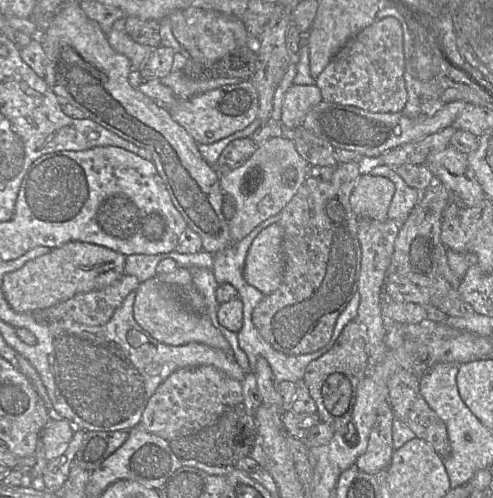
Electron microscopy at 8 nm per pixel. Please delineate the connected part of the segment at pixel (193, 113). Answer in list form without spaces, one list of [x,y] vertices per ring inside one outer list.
[[[133,69],[128,76],[132,87],[151,98],[165,109],[171,118],[181,125],[197,144],[219,141],[251,124],[258,114],[258,95],[250,80],[238,84],[225,85],[193,96],[187,100],[178,99],[171,88],[163,85],[156,77],[144,79],[139,69]]]

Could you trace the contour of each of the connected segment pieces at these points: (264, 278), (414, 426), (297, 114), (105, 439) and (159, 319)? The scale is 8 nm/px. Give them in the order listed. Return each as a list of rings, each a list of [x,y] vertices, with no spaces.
[[[273,223],[263,229],[250,245],[243,277],[247,283],[264,295],[269,295],[280,286],[284,273],[282,253],[283,229]]]
[[[397,370],[388,381],[390,406],[394,415],[404,422],[417,438],[427,441],[442,458],[445,458],[451,452],[447,426],[421,395],[419,381],[419,377],[412,373],[406,370]]]
[[[293,84],[284,95],[280,124],[290,129],[300,127],[307,113],[320,101],[322,95],[316,85]]]
[[[127,430],[87,431],[74,459],[78,466],[91,473],[116,451],[128,436]]]
[[[178,266],[170,273],[157,274],[140,283],[133,306],[134,319],[154,339],[163,344],[180,346],[195,342],[220,349],[229,357],[234,358],[230,343],[212,324],[209,317],[190,311],[178,298],[176,287],[191,283],[193,283],[193,278],[190,271]]]

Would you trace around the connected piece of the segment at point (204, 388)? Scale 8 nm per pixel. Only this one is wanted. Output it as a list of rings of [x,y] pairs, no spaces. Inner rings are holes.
[[[213,366],[181,368],[156,389],[143,411],[140,424],[168,442],[200,432],[213,424],[228,408],[243,403],[242,382]]]

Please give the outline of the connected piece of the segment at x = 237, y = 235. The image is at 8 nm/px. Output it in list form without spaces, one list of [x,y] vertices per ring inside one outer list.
[[[280,136],[264,141],[243,165],[221,176],[220,186],[222,191],[224,194],[231,195],[236,202],[236,213],[228,221],[232,243],[239,242],[260,223],[280,213],[308,177],[310,167],[297,152],[294,142]]]

